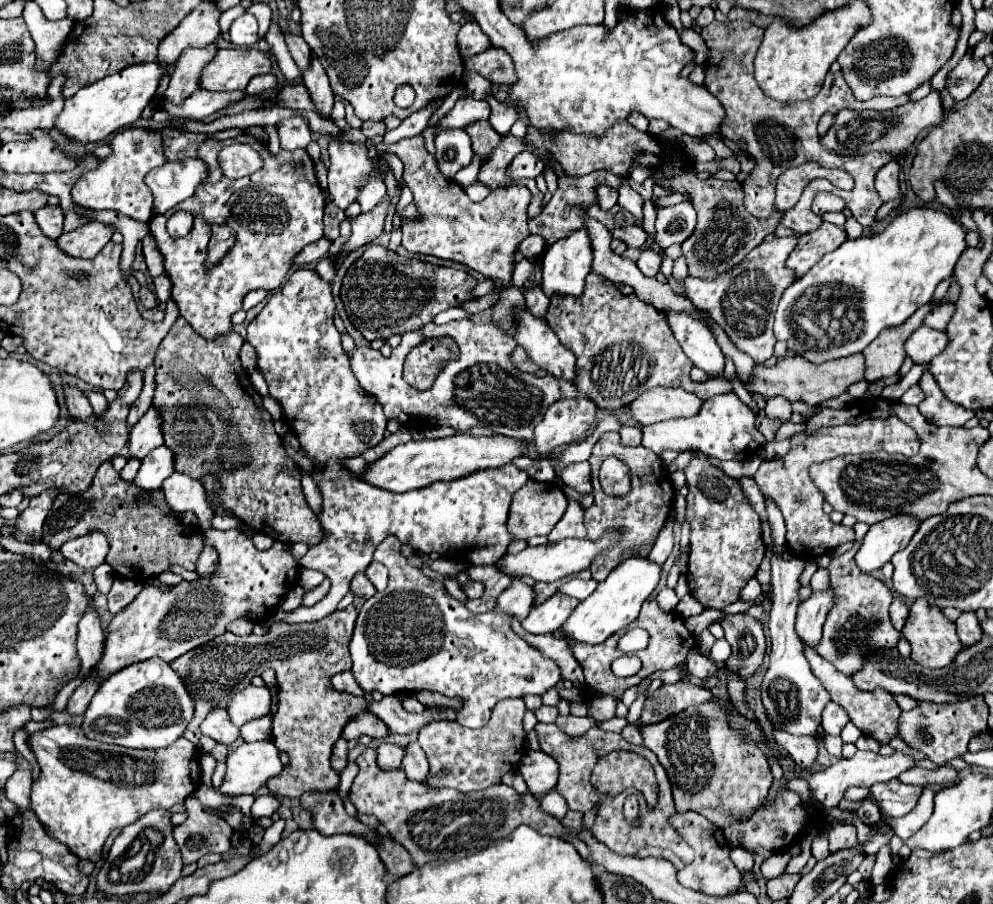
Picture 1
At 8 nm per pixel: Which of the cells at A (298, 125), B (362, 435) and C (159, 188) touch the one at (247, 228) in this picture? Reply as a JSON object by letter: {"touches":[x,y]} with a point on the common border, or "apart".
{"A":{"touches":[293,150]},"B":{"touches":[287,276]},"C":{"touches":[195,189]}}

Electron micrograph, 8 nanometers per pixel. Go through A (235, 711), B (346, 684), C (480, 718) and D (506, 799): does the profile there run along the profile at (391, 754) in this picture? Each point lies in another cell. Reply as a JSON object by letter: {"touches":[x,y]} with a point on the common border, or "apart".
{"A":"apart","B":"apart","C":"apart","D":{"touches":[381,767]}}

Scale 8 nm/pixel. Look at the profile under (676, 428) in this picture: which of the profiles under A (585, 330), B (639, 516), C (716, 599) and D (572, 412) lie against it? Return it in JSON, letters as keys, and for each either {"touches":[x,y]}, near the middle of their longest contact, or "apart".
{"A":{"touches":[717,394]},"B":{"touches":[649,448]},"C":{"touches":[702,452]},"D":"apart"}

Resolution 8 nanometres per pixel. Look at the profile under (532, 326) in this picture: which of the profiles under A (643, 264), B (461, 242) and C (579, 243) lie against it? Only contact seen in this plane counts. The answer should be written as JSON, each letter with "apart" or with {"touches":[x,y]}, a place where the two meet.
{"A":"apart","B":{"touches":[513,326]},"C":"apart"}

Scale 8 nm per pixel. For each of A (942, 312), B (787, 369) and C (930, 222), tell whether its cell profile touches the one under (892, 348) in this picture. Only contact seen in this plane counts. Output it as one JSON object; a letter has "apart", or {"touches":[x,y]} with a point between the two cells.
{"A":{"touches":[930,312]},"B":{"touches":[866,364]},"C":{"touches":[894,327]}}

